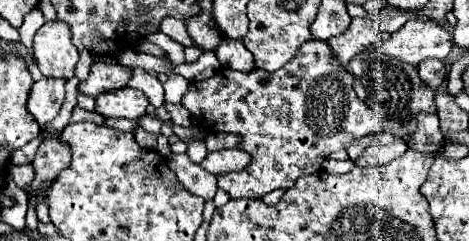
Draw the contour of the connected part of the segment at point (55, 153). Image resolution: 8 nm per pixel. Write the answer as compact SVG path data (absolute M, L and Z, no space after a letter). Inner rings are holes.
M59 136L45 138L41 142L33 160L35 178L25 186L25 192L33 206L47 200L47 190L53 186L61 170L69 168L69 162L71 162L71 148Z

